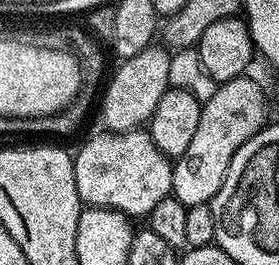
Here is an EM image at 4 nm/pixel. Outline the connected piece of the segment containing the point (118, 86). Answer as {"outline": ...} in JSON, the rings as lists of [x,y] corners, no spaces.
{"outline":[[[150,46],[144,48],[142,52],[135,54],[130,60],[121,60],[120,63],[118,63],[117,73],[109,80],[109,85],[107,85],[108,80],[104,85],[103,95],[99,100],[99,108],[101,104],[101,120],[105,123],[102,125],[104,125],[108,131],[131,132],[148,125],[150,118],[153,116],[155,106],[159,106],[159,98],[163,98],[163,94],[170,87],[168,80],[168,64],[171,56],[164,47],[161,47],[162,49],[157,47],[158,46]]]}

